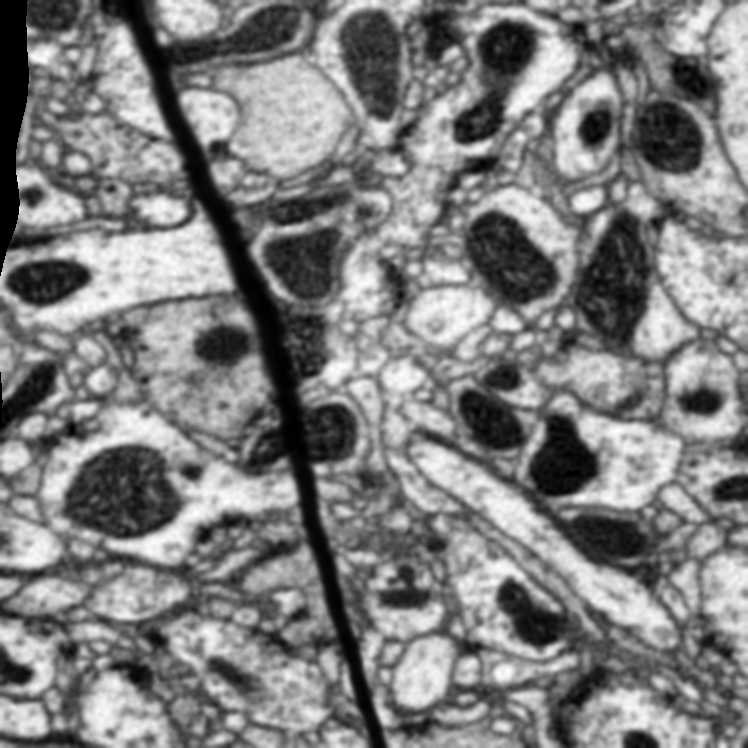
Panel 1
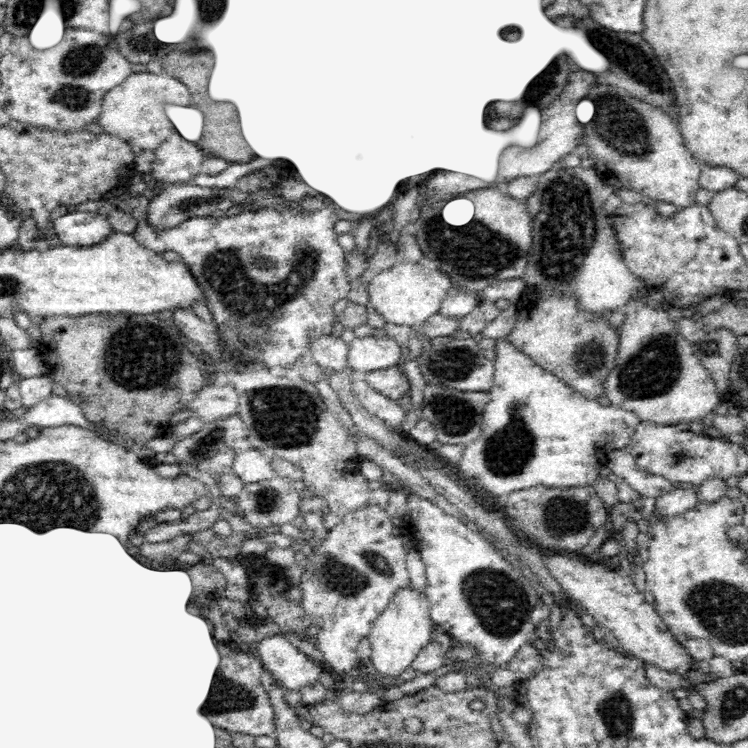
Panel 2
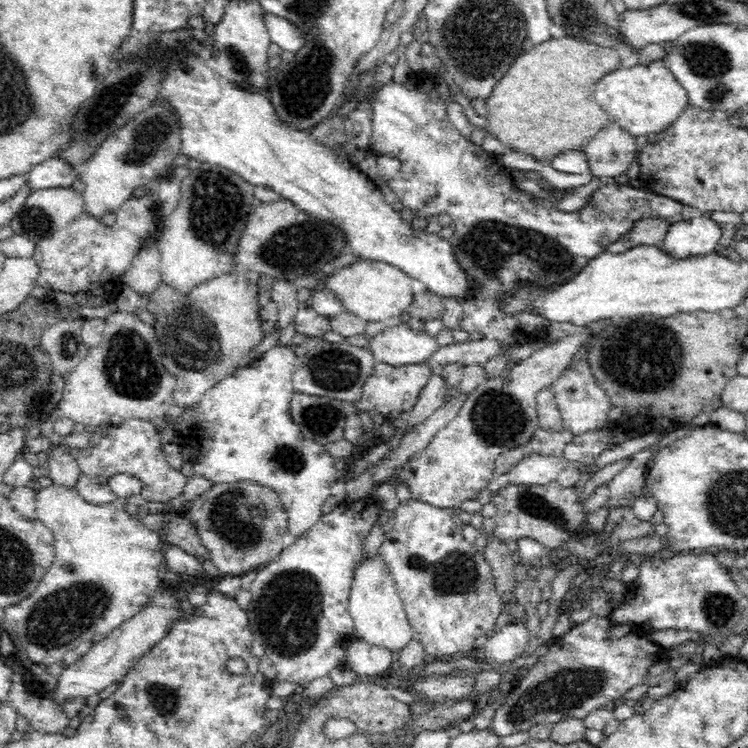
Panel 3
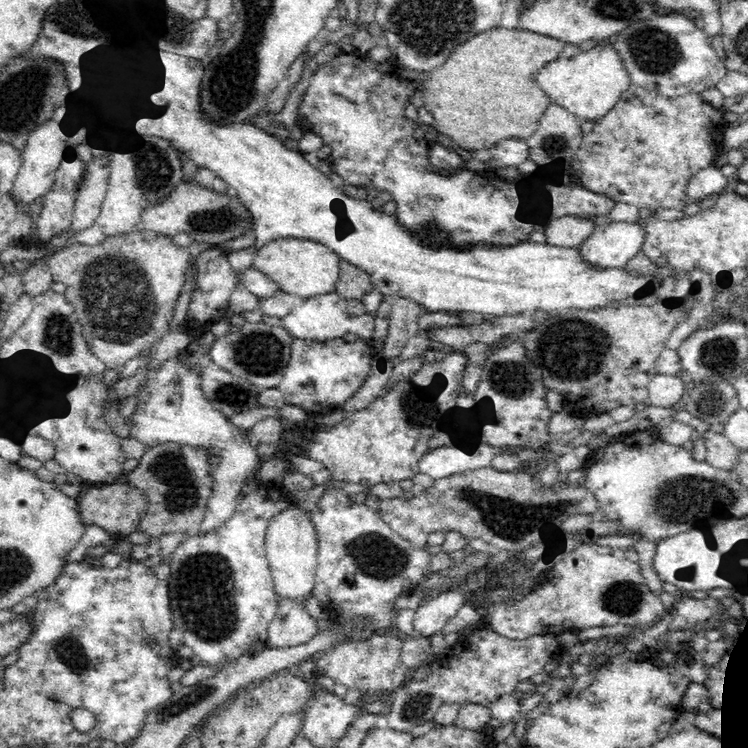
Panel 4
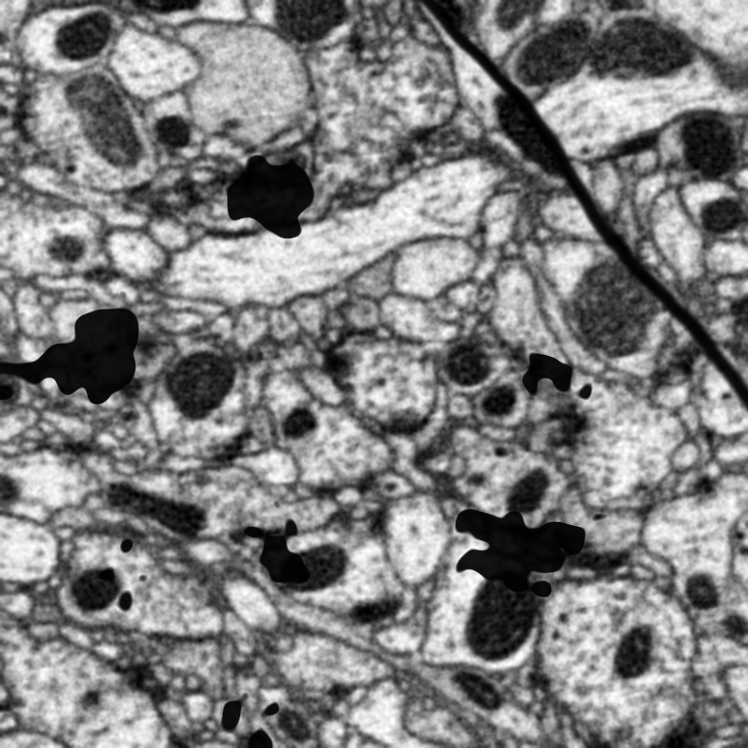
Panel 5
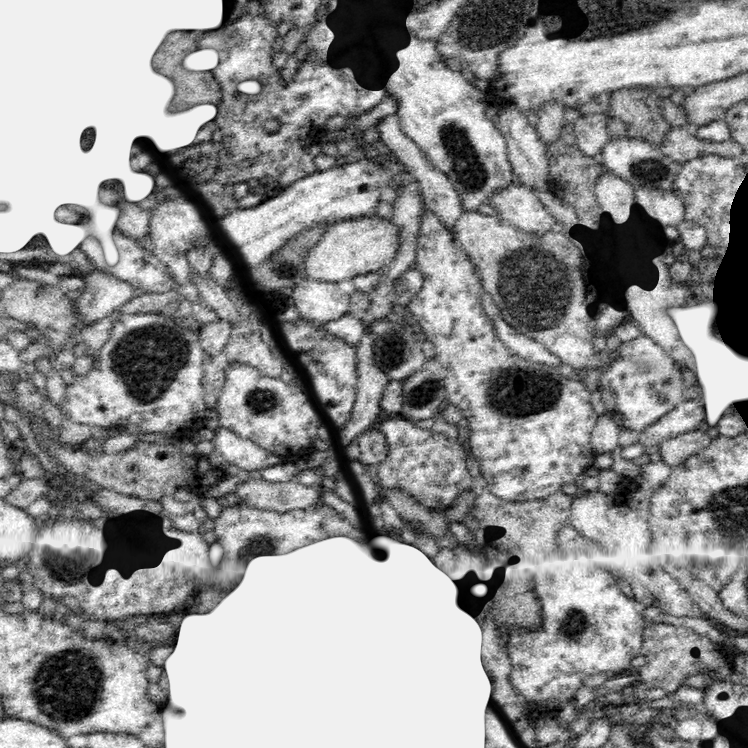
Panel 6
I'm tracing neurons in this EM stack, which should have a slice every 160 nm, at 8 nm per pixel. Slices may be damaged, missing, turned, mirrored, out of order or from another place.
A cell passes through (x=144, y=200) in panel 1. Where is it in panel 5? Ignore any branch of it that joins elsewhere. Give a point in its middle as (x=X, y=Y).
(x=135, y=255)

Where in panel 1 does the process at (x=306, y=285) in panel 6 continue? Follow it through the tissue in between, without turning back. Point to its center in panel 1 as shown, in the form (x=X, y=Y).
(x=403, y=375)

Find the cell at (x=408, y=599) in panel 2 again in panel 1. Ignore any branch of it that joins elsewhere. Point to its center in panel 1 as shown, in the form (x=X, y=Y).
(x=423, y=679)

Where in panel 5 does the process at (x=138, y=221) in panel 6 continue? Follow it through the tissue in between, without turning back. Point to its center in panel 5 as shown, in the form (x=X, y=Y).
(x=174, y=236)

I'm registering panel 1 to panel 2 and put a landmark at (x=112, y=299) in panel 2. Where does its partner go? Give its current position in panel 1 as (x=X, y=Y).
(x=203, y=285)

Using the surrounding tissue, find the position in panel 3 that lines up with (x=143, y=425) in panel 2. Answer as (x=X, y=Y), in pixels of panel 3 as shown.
(x=641, y=427)

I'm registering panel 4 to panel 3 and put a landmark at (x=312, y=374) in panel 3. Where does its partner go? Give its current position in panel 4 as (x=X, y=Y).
(x=239, y=353)

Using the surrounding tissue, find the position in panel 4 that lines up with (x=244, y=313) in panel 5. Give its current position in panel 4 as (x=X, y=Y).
(x=477, y=312)

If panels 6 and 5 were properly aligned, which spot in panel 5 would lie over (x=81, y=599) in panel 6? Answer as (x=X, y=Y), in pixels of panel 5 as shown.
(x=116, y=620)

